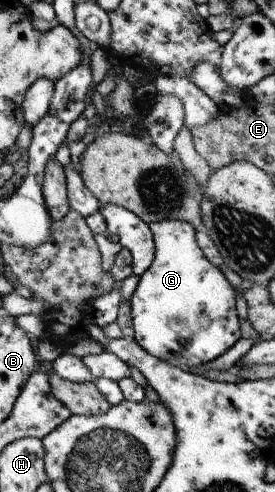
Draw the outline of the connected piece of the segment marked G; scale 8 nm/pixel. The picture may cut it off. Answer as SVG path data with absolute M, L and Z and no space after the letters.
M161 220L149 224L155 241L155 256L149 268L139 277L131 295L131 320L134 340L143 350L175 366L197 367L219 358L242 337L240 319L235 309L237 289L201 250L196 230L185 221Z

